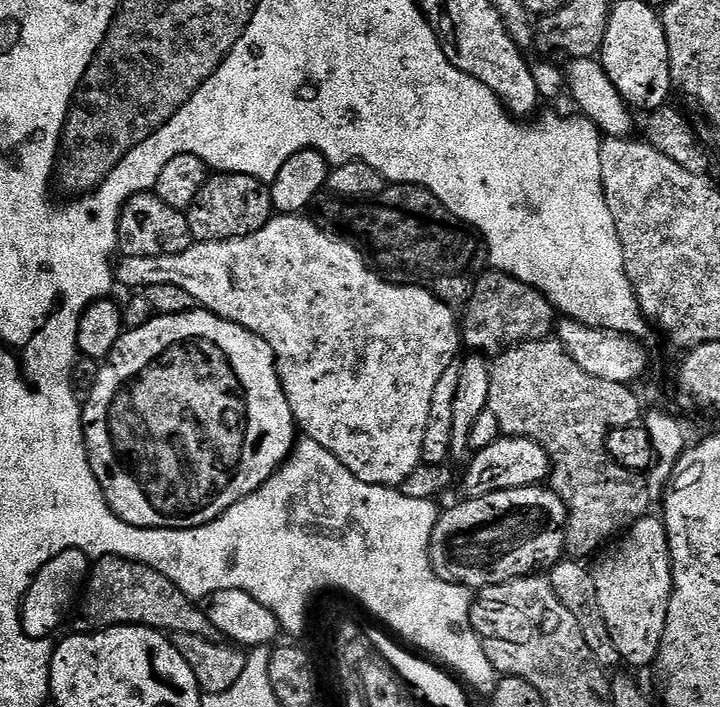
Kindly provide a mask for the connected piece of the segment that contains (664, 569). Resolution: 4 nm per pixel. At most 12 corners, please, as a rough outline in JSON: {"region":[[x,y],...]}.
{"region":[[663,519],[591,567],[623,663],[653,665],[672,596]]}

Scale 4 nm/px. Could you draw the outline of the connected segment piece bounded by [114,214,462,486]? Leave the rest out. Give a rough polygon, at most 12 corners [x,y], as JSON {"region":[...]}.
{"region":[[300,214],[178,254],[262,338],[296,427],[354,478],[422,462],[451,307]]}

